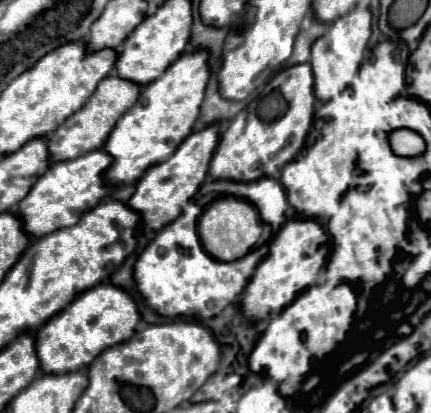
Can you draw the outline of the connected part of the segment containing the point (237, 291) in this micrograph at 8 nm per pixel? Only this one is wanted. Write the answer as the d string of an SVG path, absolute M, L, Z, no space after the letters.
M171 223L145 247L135 263L135 281L147 305L165 317L219 315L229 303L237 301L247 287L255 265L241 265L241 259L223 263L205 253L197 237L197 225Z

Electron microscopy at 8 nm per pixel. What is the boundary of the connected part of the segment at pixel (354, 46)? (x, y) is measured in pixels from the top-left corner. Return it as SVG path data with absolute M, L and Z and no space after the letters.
M359 5L351 13L333 21L329 33L325 33L313 43L311 67L313 67L313 77L315 77L315 97L319 101L329 101L341 89L351 85L351 81L359 75L359 65L363 61L363 53L371 37L371 21L373 21L373 15L369 7Z

